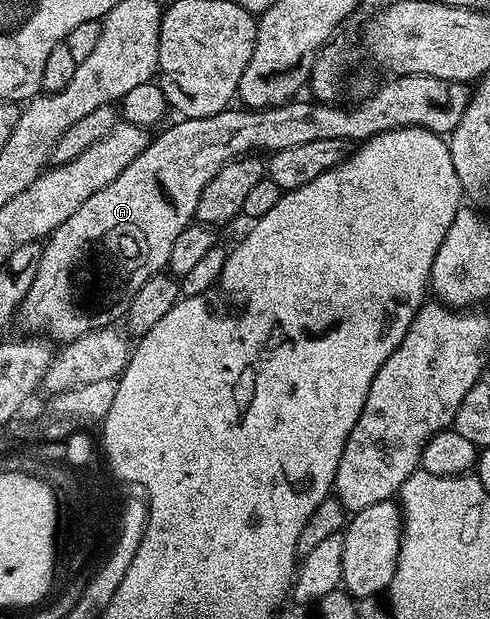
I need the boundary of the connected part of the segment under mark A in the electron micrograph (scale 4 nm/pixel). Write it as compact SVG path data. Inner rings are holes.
M402 74L390 77L388 80L390 82L383 83L374 94L367 95L362 102L357 102L354 106L349 106L350 104L330 104L316 100L308 100L309 102L290 100L281 106L236 108L237 110L226 108L220 110L215 116L177 120L174 126L167 127L158 138L156 135L150 141L149 147L143 152L139 152L139 156L135 160L131 160L131 164L127 164L127 168L123 168L123 172L119 172L119 176L115 176L115 180L111 180L111 184L107 184L107 188L99 188L99 192L95 192L95 196L87 196L87 200L83 200L83 204L79 204L79 208L75 208L75 212L71 212L71 216L67 216L67 220L63 220L63 224L59 224L59 228L55 228L52 234L44 239L41 246L41 259L35 272L35 280L31 280L31 288L27 288L27 296L21 301L19 322L21 318L21 326L25 329L22 331L28 332L33 336L44 336L57 344L66 344L75 341L77 337L81 337L92 330L112 327L117 322L115 321L116 318L124 319L129 305L133 303L133 297L139 292L139 288L143 288L143 284L147 284L147 280L151 280L151 276L162 273L168 267L171 247L174 246L179 232L183 232L183 228L187 228L196 219L199 196L203 196L203 188L207 188L209 181L227 163L232 162L238 156L249 156L254 152L261 152L257 150L266 149L265 151L272 152L283 148L295 148L295 144L311 144L311 140L345 140L349 144L360 144L369 138L374 138L377 134L382 134L388 130L398 130L404 126L418 126L424 130L448 136L457 127L459 120L463 120L463 112L467 112L471 90L466 83L456 82L455 80L439 80L435 76L423 76L422 74Z

